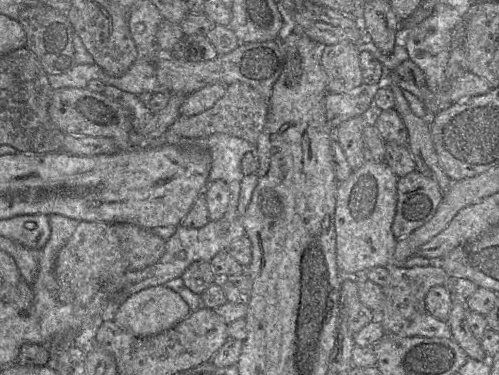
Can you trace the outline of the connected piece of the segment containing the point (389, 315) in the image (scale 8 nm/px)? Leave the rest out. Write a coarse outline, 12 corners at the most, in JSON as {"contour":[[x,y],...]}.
{"contour":[[437,264],[389,265],[385,334],[451,338],[425,306],[427,292],[449,277]]}

